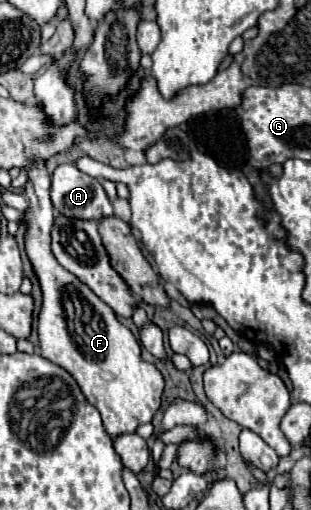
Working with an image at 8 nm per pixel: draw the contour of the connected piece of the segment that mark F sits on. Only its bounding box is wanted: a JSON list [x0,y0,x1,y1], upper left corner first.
[25,162,163,440]

